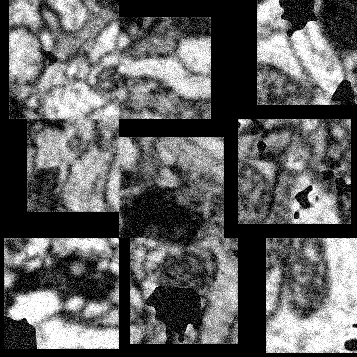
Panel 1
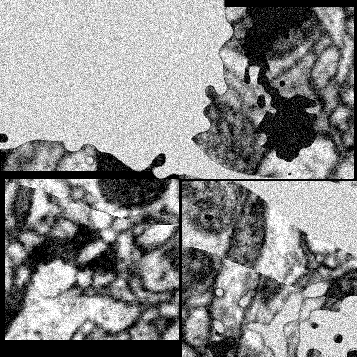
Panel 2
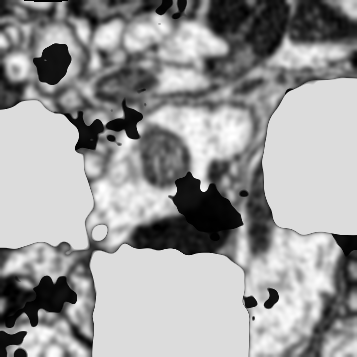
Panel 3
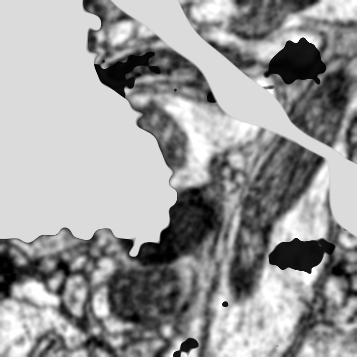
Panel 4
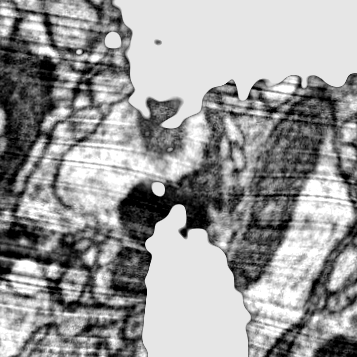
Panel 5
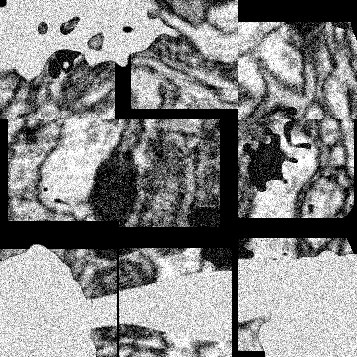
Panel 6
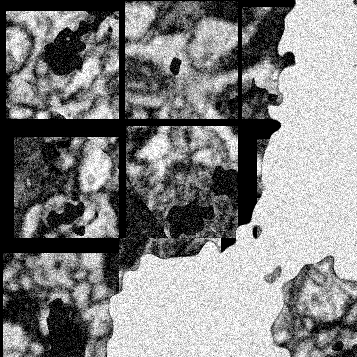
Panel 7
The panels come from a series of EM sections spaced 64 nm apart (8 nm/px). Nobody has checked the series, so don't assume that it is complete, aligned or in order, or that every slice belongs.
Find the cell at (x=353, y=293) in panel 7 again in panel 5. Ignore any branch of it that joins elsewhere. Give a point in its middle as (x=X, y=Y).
(x=347, y=268)

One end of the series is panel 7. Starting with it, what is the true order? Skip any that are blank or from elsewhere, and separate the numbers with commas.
7, 2, 1, 6, 5, 4, 3

